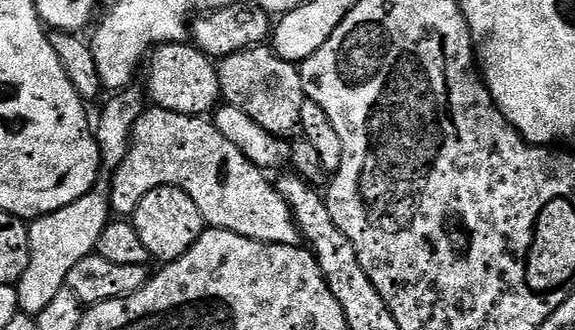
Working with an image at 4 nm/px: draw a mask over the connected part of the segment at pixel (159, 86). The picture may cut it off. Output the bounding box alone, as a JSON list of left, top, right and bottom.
[146,41,221,116]

